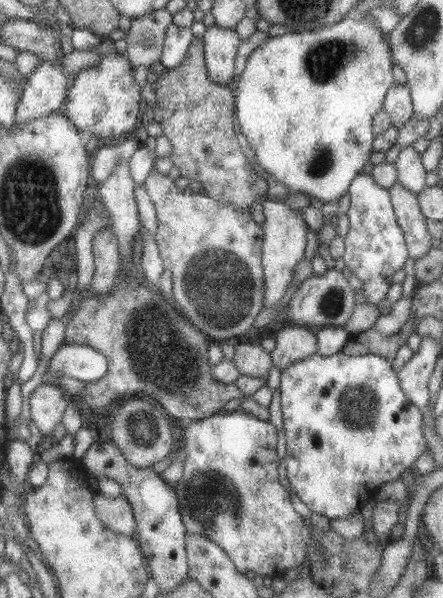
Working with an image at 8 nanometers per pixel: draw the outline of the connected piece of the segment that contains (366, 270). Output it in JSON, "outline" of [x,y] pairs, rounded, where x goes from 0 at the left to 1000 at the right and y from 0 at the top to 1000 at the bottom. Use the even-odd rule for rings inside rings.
{"outline":[[[813,289],[783,313],[790,324],[790,346],[783,353],[790,383],[781,396],[779,421],[772,433],[779,455],[804,460],[817,473],[815,490],[828,505],[853,513],[860,527],[878,525],[889,512],[862,515],[871,507],[871,490],[885,475],[885,460],[910,450],[921,436],[923,423],[912,400],[912,388],[898,378],[883,341],[878,318],[853,309],[835,291]]]}

